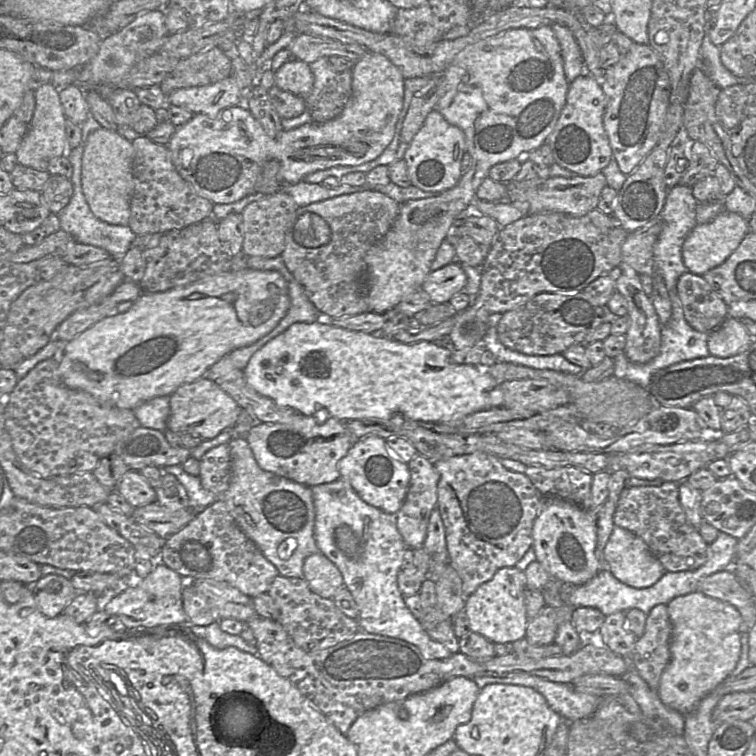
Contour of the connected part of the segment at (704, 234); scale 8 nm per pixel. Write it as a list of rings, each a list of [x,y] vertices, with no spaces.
[[[724,210],[709,223],[697,224],[687,235],[682,246],[684,265],[691,273],[704,275],[724,263],[737,249],[748,231],[748,221],[738,213],[727,210]]]

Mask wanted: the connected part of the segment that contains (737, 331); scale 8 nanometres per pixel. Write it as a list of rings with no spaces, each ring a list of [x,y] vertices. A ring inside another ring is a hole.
[[[728,316],[716,330],[709,333],[707,345],[710,355],[729,358],[747,350],[753,340],[739,319]]]

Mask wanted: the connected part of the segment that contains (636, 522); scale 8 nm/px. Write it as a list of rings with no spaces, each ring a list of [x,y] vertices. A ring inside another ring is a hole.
[[[663,482],[660,486],[625,488],[614,514],[614,525],[640,537],[666,571],[698,569],[707,561],[708,544],[687,520],[679,501],[679,483]]]

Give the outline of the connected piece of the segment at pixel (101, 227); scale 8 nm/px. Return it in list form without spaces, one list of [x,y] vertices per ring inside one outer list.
[[[81,144],[75,149],[68,150],[66,155],[72,165],[73,195],[68,205],[58,214],[61,230],[69,233],[76,242],[92,245],[106,250],[113,259],[119,261],[132,247],[136,234],[131,228],[121,225],[111,225],[98,219],[90,210],[81,186],[81,167],[85,145]]]

